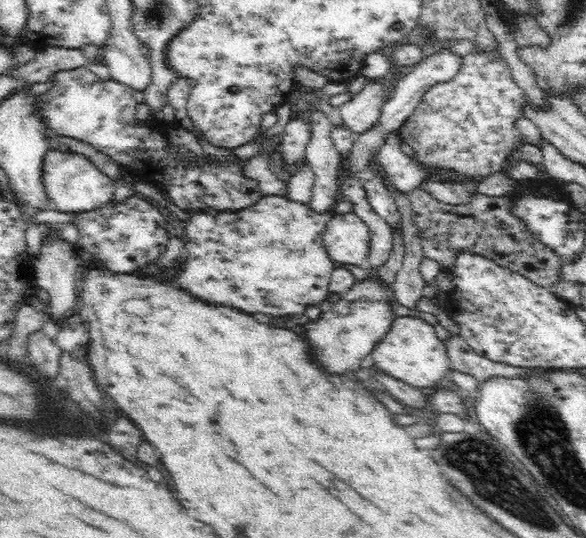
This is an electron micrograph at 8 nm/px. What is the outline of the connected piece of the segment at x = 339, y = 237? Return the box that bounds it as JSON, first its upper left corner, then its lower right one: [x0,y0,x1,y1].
[320,213,369,266]

